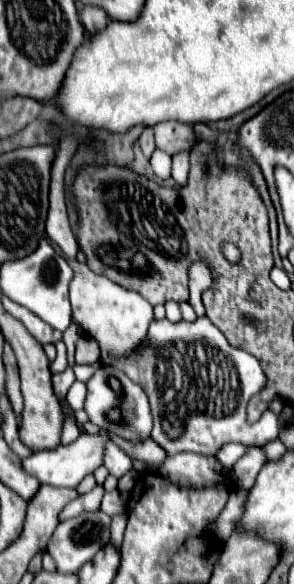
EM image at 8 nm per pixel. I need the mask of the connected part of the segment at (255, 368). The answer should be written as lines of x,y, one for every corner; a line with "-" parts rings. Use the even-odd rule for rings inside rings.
206,315
194,323
154,321
144,347
132,359
118,359
114,367
124,371
148,395
154,417
150,437
168,455
182,451
216,455
230,441
264,445
278,437
278,417
274,413
266,413
264,431
256,431
256,423
246,421
248,399
264,387
264,373
258,359
232,347

